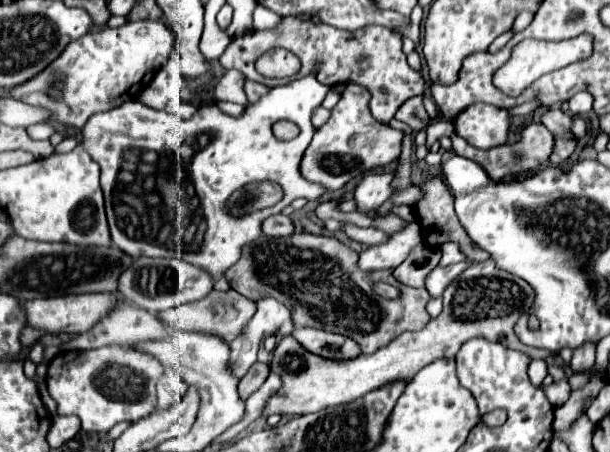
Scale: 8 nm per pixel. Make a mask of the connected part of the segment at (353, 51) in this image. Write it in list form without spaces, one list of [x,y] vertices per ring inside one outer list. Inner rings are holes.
[[[287,16],[275,28],[255,30],[255,32],[247,32],[243,36],[233,38],[231,44],[227,46],[227,50],[223,52],[223,56],[219,58],[219,62],[225,70],[235,68],[247,80],[265,84],[265,76],[261,76],[255,70],[255,60],[263,52],[267,52],[269,48],[275,48],[275,46],[283,46],[283,48],[291,50],[301,60],[301,70],[295,74],[295,78],[307,76],[311,70],[317,68],[313,64],[321,64],[317,70],[317,80],[323,82],[325,86],[355,82],[355,84],[367,88],[371,94],[369,110],[371,110],[373,118],[383,124],[387,124],[395,116],[397,108],[407,98],[419,96],[425,92],[423,76],[407,64],[407,58],[401,50],[401,34],[397,34],[389,28],[377,26],[377,24],[363,26],[355,32],[343,32],[343,30],[333,28],[329,34],[317,34],[317,32],[313,34],[311,20],[299,20],[299,18]],[[381,88],[385,88],[385,92],[381,92]]]

